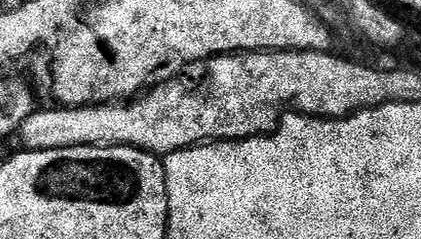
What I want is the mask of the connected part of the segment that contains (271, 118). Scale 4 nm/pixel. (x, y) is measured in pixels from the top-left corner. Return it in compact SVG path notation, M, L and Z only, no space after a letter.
M291 49L285 53L225 53L223 57L208 57L188 65L174 79L155 85L147 93L127 103L111 105L83 105L77 109L67 107L37 108L18 130L18 138L25 150L54 151L66 147L87 145L133 145L147 153L167 155L192 145L214 141L244 141L247 137L262 137L280 124L284 113L295 101L304 108L308 119L339 119L364 109L384 105L384 67L359 65L336 57L335 52L315 53L305 49Z

